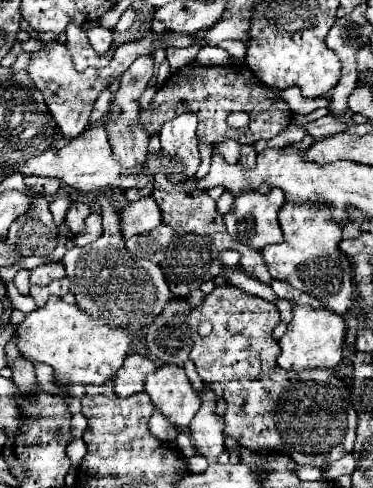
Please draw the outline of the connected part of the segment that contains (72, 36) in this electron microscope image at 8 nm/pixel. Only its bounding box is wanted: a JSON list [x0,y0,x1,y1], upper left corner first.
[67,24,111,72]

